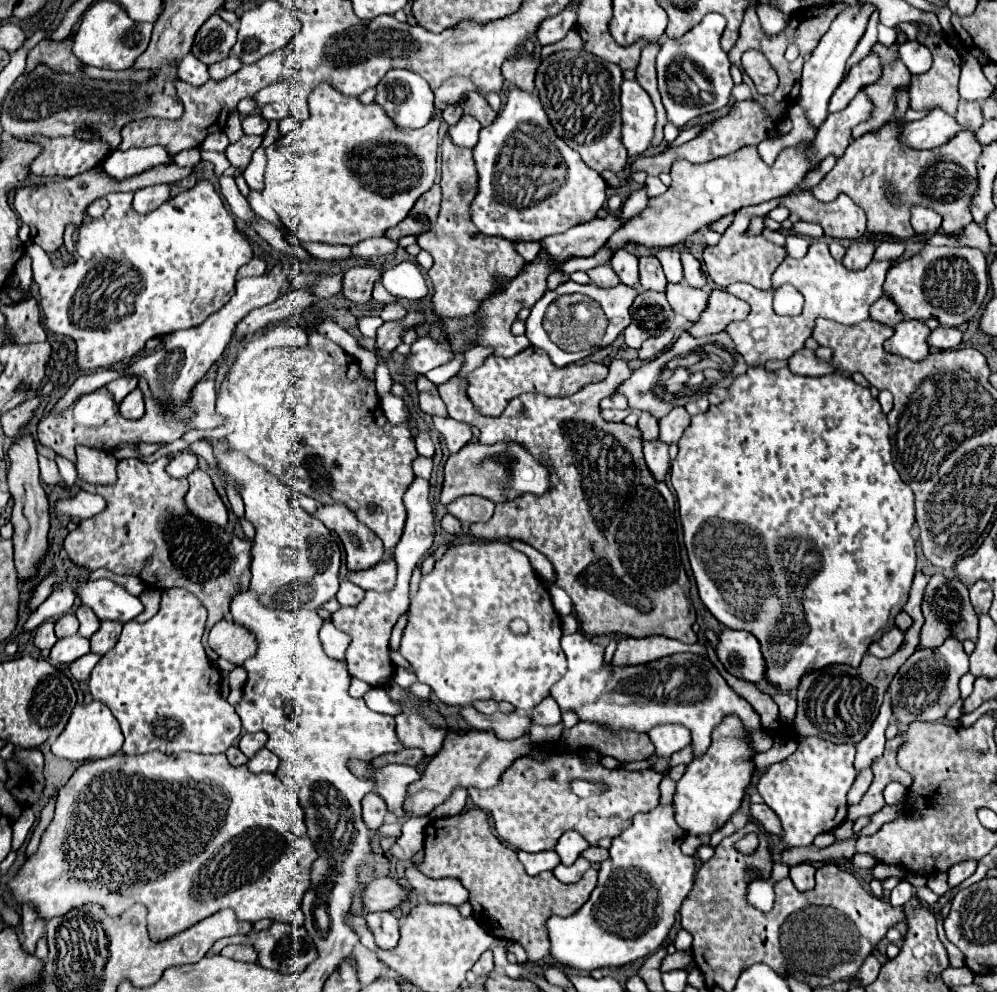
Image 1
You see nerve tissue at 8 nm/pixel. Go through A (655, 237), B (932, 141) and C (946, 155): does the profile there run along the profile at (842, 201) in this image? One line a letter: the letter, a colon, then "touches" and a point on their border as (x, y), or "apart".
A: touches (789, 191)
B: apart
C: touches (851, 201)

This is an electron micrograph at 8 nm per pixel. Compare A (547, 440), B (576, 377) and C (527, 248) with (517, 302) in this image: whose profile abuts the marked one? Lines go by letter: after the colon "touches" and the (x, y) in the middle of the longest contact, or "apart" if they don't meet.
A: touches (480, 346)
B: touches (512, 355)
C: touches (534, 257)

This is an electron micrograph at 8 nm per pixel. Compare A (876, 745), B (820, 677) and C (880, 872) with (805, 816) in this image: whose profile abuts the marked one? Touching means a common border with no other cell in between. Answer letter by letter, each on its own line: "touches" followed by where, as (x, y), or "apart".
A: touches (854, 759)
B: touches (827, 740)
C: apart

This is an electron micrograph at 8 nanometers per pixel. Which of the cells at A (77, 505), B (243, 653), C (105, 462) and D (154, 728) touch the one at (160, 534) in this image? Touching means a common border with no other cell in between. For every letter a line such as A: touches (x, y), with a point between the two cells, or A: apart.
A: touches (97, 495)
B: touches (217, 622)
C: touches (102, 484)
D: touches (187, 591)

